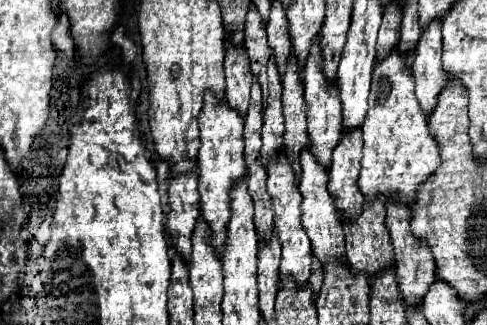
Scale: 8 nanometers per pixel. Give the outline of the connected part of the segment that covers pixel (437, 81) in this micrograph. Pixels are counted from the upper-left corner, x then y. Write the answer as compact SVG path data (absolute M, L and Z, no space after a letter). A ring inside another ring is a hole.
M434 20L430 26L422 32L420 42L414 52L414 80L416 80L416 98L422 106L422 112L430 116L430 110L434 110L434 104L438 102L438 94L442 92L442 86L446 86L448 76L442 70L442 22Z

